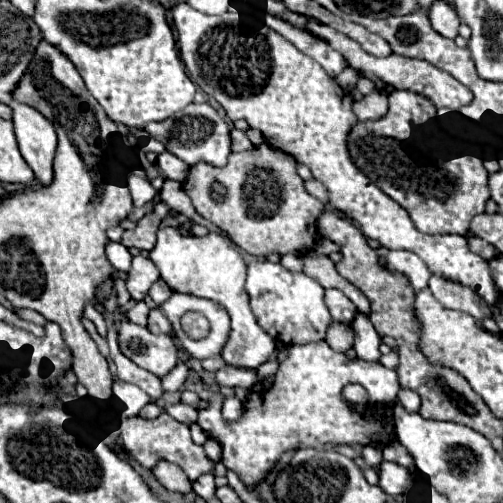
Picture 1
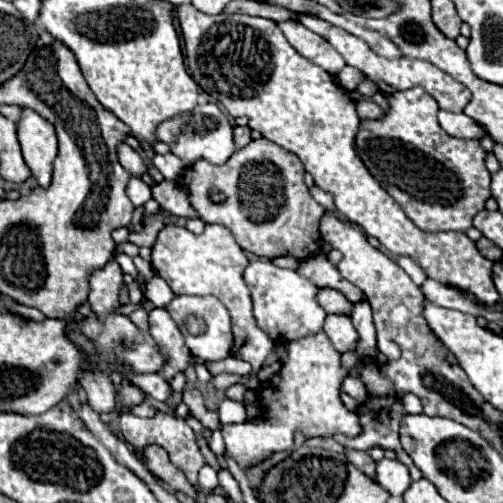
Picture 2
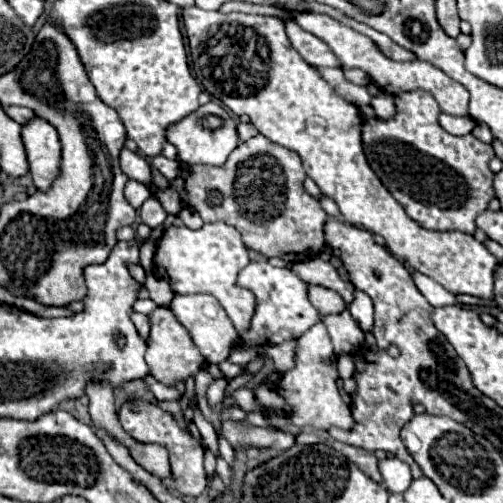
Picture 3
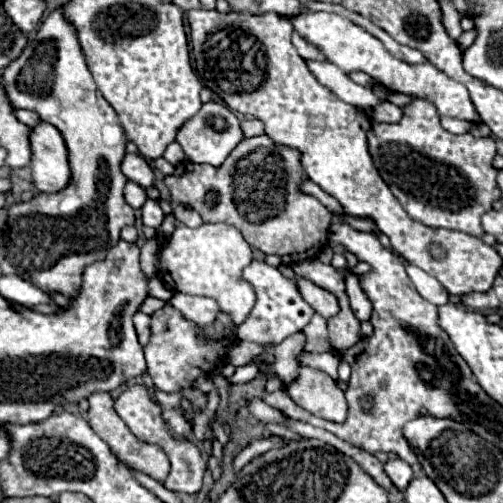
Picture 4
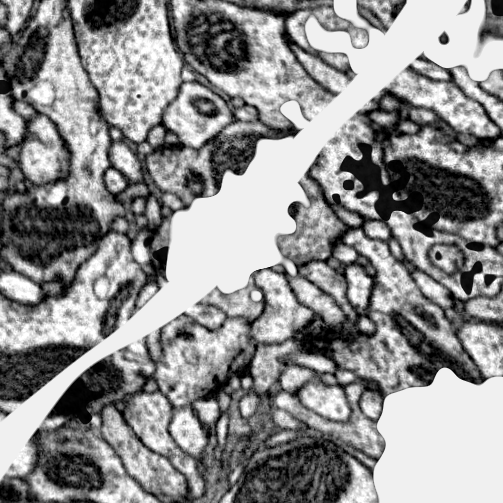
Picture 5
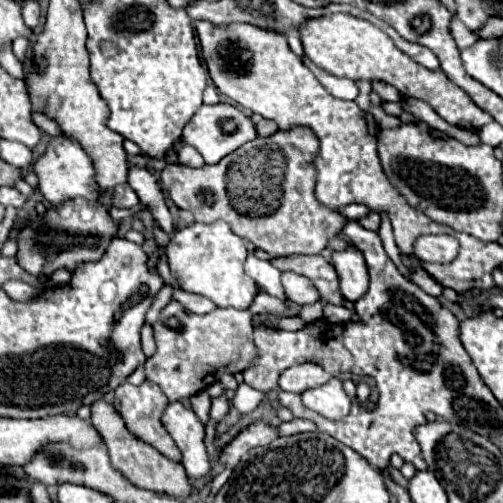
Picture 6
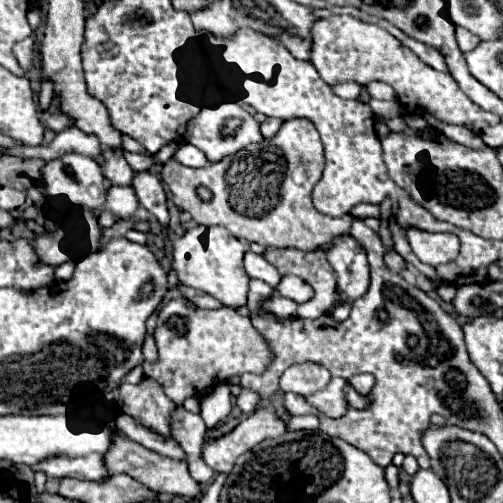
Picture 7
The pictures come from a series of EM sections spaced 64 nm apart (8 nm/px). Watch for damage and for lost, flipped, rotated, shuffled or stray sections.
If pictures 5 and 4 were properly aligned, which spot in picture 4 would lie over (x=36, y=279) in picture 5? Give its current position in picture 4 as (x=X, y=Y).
(x=38, y=281)

